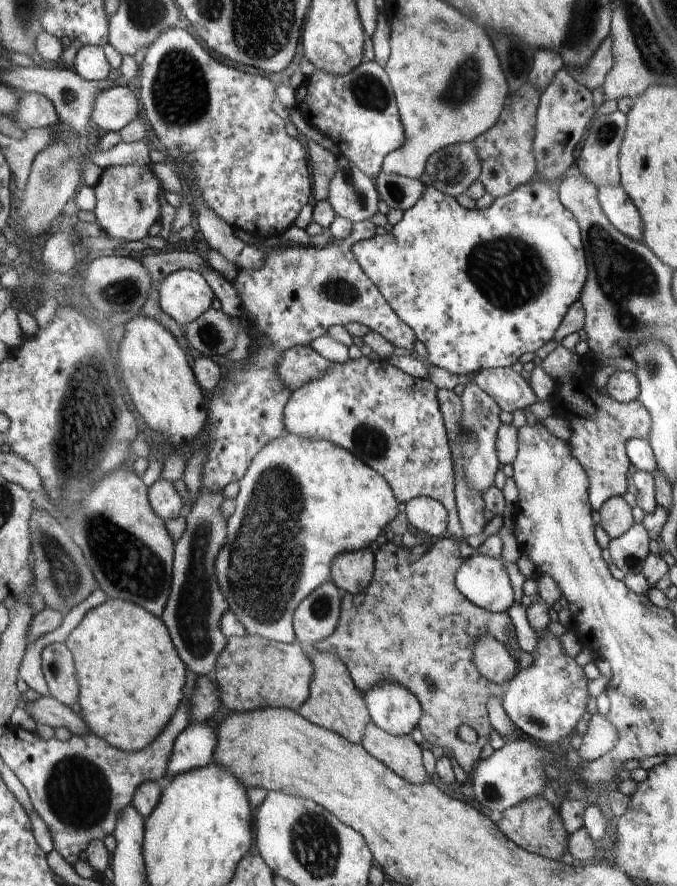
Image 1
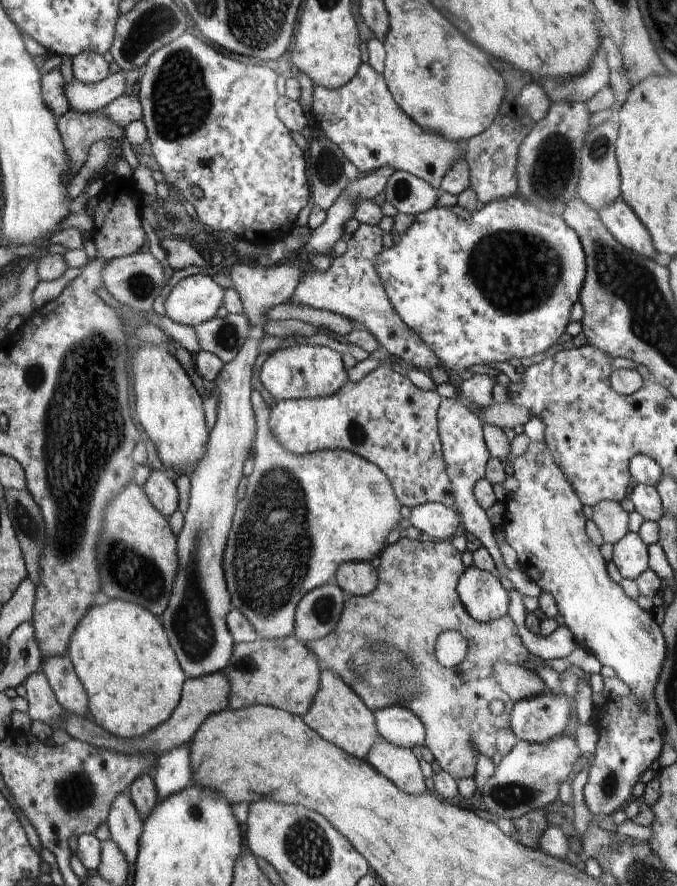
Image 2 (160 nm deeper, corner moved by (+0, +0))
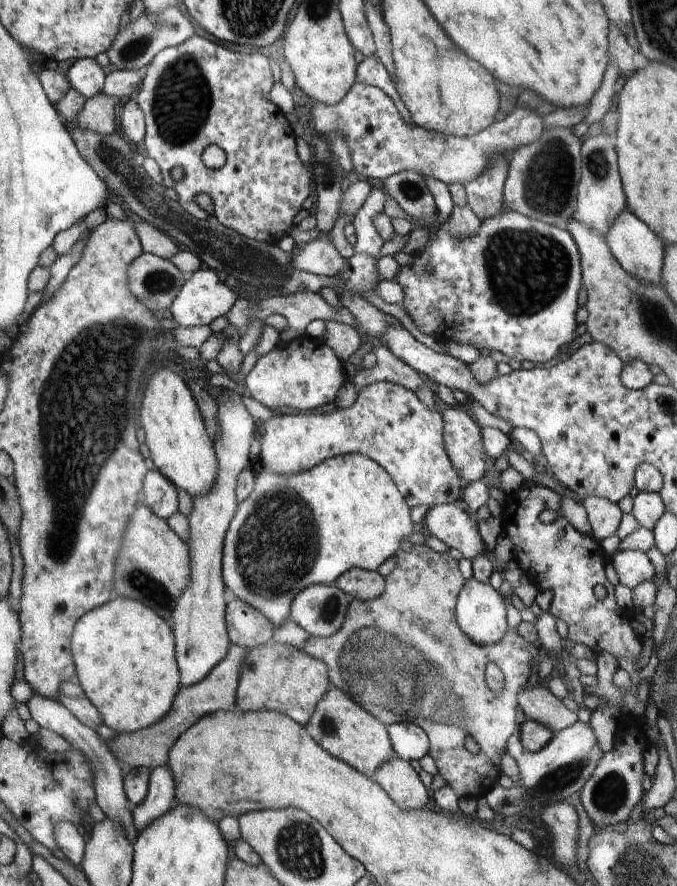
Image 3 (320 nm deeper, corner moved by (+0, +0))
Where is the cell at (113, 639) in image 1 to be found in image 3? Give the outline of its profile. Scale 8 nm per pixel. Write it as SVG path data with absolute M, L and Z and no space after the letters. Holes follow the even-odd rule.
M126 597L109 600L101 607L88 611L77 620L72 634L73 660L76 662L78 683L86 696L101 711L106 726L118 734L133 733L148 728L173 706L181 686L181 671L177 664L176 637L170 622L142 601Z

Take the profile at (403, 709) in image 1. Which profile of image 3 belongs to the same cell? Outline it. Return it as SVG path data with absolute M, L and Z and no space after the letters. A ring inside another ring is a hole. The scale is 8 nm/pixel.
M410 722L385 725L393 741L395 754L404 760L420 760L429 754L429 736L425 730Z

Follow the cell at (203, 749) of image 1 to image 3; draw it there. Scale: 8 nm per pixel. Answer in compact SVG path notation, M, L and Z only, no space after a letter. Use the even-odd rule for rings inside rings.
M167 766L151 769L147 795L138 806L132 807L133 825L138 834L176 804L175 796L176 778L172 769Z

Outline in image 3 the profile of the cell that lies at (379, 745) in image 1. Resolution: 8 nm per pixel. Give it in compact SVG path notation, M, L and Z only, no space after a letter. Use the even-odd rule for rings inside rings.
M398 756L388 759L378 767L376 776L372 778L388 793L402 804L402 808L428 808L428 794L424 784L420 782L418 774Z

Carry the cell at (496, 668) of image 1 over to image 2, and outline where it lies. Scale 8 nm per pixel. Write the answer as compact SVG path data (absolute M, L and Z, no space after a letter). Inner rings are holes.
M504 661L497 662L494 670L498 684L508 696L523 701L531 697L539 697L547 693L546 683L532 667L521 667Z

